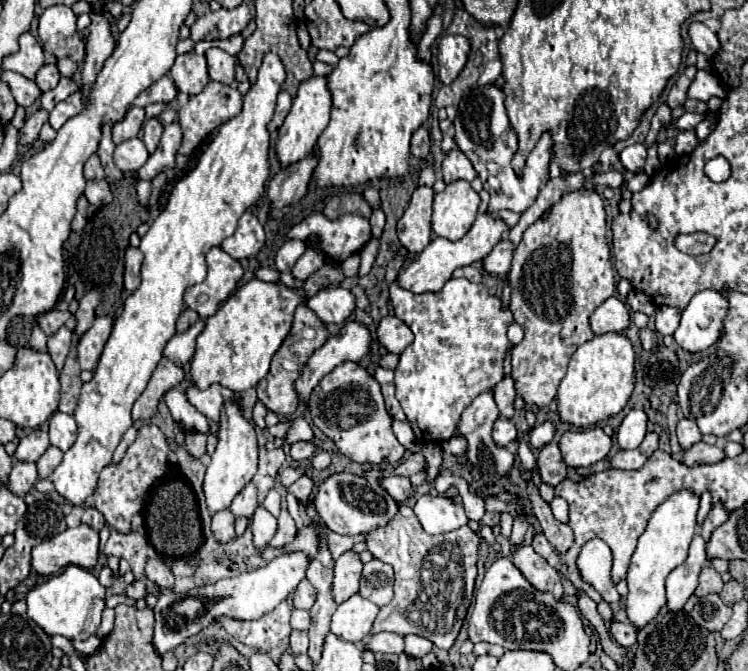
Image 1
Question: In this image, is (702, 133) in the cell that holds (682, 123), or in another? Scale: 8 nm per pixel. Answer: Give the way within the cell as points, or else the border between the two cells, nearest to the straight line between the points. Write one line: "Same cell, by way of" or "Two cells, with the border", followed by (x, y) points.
Two cells, with the border (695, 129), (697, 125), (704, 120), (705, 114)

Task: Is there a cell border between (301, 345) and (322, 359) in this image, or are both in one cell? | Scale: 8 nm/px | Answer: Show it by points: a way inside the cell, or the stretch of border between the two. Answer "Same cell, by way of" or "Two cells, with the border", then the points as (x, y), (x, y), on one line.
Two cells, with the border (300, 403), (294, 389), (295, 380), (303, 371), (304, 365), (313, 355), (313, 352), (325, 344), (330, 336)

